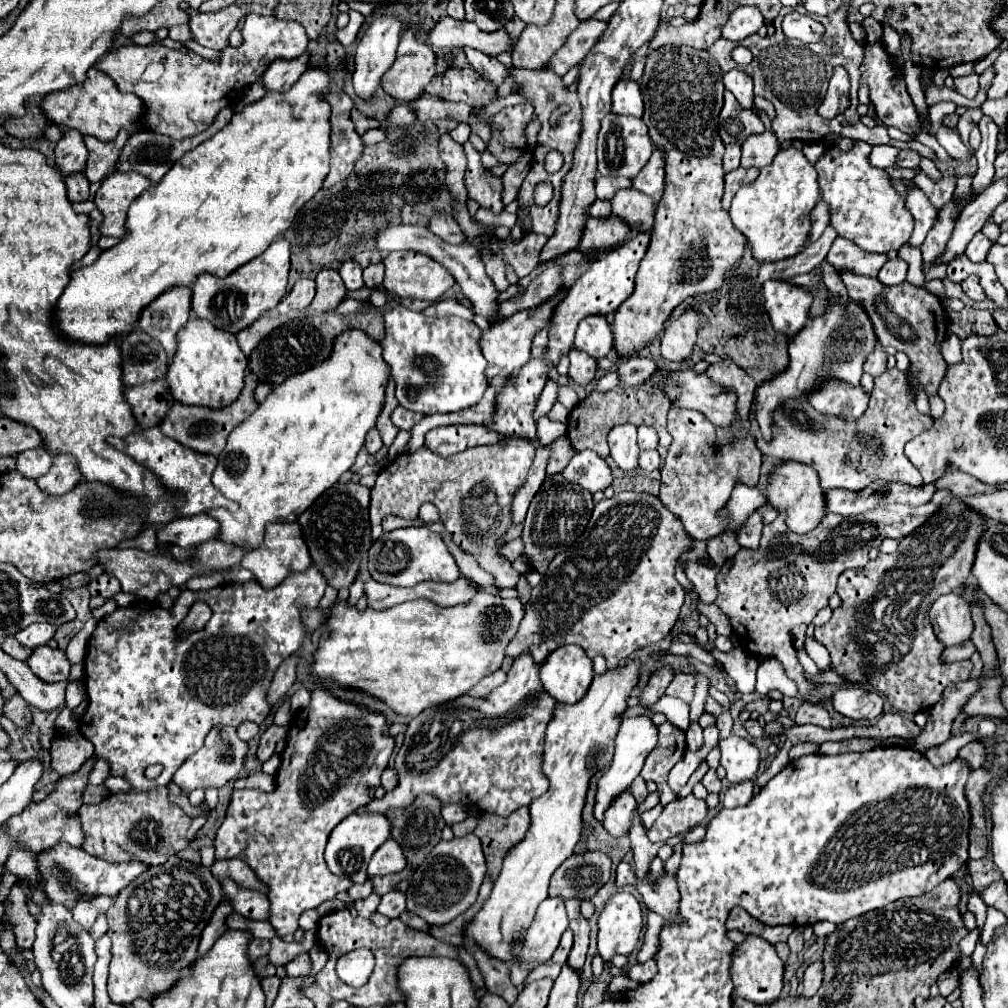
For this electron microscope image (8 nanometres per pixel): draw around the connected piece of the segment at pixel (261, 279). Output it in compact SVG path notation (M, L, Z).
M278 237L260 257L244 263L240 269L236 269L236 273L230 273L220 281L216 281L216 277L212 277L210 273L200 275L192 285L192 311L196 313L196 317L210 321L214 327L236 335L252 325L264 311L278 305L278 301L286 293L288 271L290 247L286 239Z

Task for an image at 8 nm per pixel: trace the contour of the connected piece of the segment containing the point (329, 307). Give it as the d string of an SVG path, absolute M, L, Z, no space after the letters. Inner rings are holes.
M322 269L316 275L316 297L310 307L316 313L336 311L336 307L340 305L340 301L344 301L344 297L346 297L346 287L338 271Z

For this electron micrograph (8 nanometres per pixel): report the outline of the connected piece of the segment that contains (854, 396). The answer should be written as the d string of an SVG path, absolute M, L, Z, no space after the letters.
M826 379L818 385L818 389L808 393L808 401L820 413L856 421L868 409L870 395L860 385L854 387L840 379Z

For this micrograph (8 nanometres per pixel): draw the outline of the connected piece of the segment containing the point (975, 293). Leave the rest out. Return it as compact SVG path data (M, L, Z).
M968 275L960 285L962 285L962 291L964 291L970 299L974 299L974 301L984 301L984 299L986 299L986 297L984 297L984 289L980 287L976 275Z

